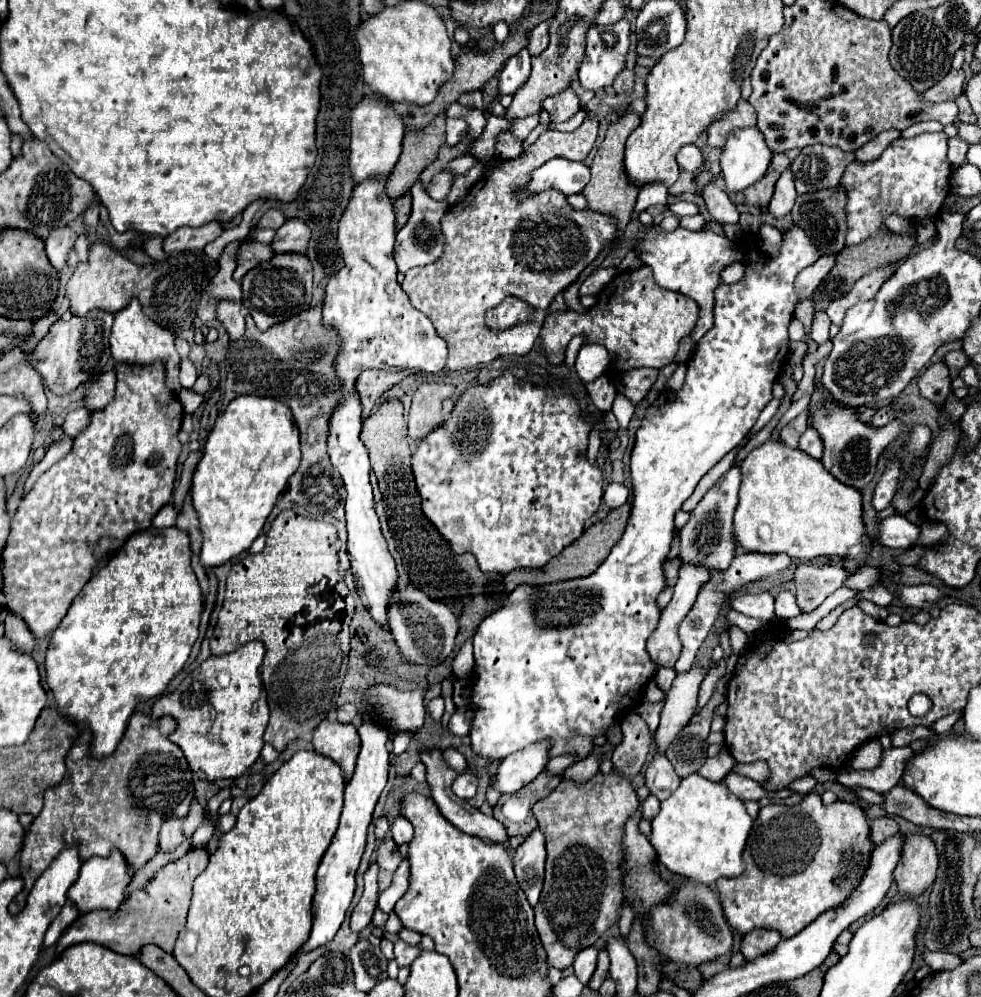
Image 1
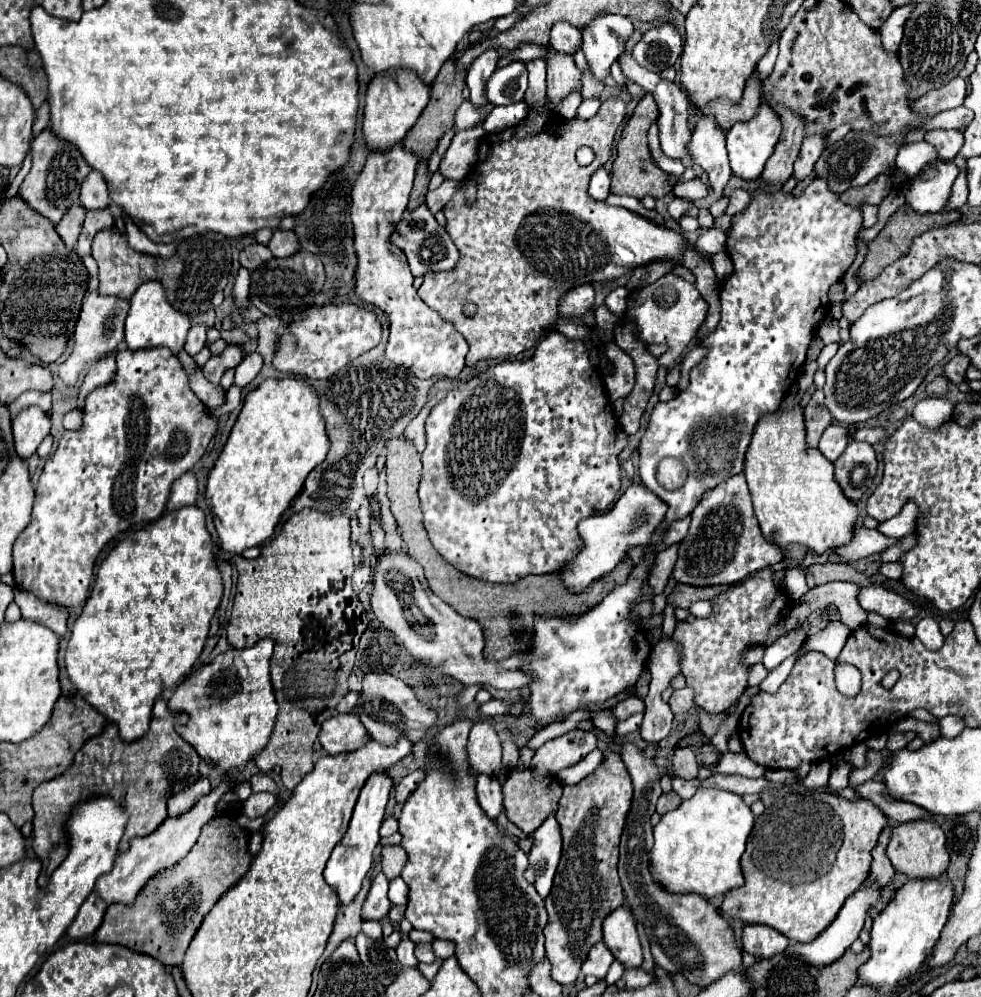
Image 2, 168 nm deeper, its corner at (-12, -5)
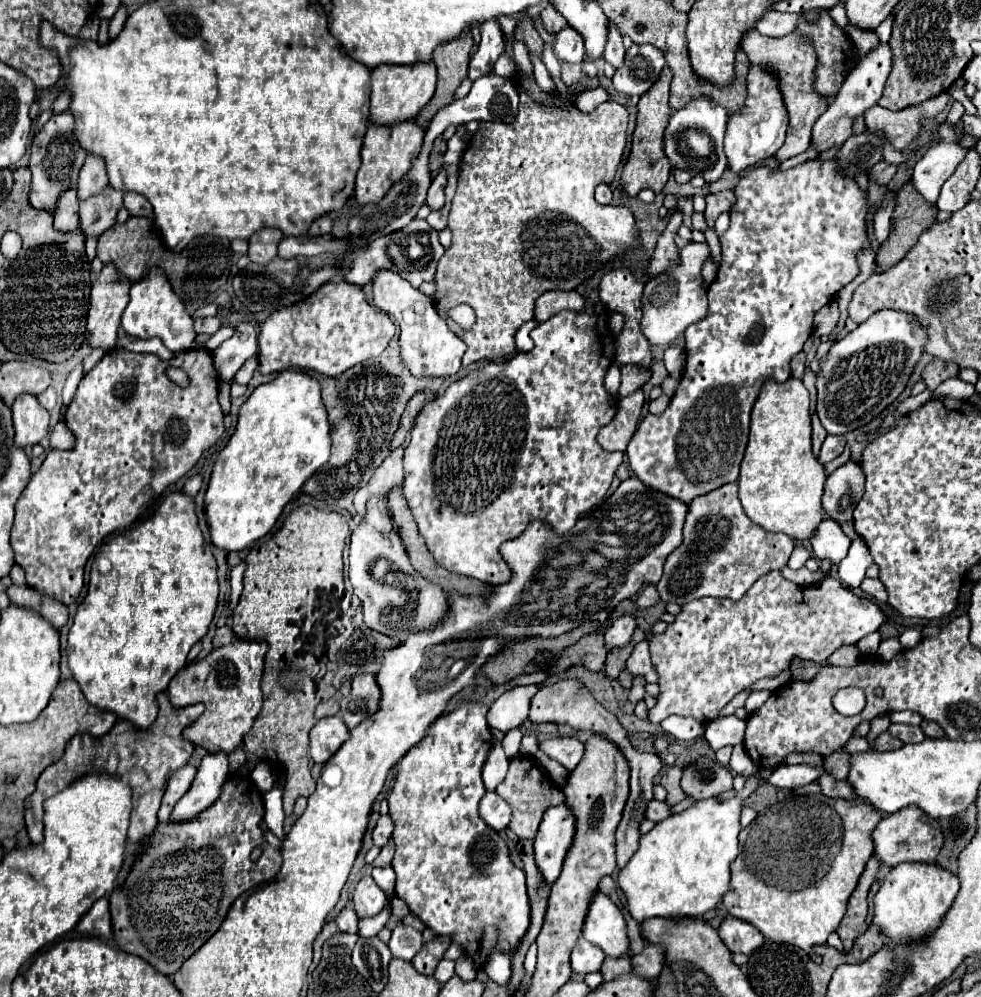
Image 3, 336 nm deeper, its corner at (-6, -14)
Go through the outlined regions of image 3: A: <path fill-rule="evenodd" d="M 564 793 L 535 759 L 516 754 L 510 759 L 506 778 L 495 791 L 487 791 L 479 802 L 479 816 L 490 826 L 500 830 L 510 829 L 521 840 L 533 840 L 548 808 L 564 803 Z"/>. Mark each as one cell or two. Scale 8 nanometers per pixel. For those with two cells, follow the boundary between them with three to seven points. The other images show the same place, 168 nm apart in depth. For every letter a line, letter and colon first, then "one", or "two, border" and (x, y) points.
A: two, border (494, 791), (510, 807), (511, 811), (507, 828)

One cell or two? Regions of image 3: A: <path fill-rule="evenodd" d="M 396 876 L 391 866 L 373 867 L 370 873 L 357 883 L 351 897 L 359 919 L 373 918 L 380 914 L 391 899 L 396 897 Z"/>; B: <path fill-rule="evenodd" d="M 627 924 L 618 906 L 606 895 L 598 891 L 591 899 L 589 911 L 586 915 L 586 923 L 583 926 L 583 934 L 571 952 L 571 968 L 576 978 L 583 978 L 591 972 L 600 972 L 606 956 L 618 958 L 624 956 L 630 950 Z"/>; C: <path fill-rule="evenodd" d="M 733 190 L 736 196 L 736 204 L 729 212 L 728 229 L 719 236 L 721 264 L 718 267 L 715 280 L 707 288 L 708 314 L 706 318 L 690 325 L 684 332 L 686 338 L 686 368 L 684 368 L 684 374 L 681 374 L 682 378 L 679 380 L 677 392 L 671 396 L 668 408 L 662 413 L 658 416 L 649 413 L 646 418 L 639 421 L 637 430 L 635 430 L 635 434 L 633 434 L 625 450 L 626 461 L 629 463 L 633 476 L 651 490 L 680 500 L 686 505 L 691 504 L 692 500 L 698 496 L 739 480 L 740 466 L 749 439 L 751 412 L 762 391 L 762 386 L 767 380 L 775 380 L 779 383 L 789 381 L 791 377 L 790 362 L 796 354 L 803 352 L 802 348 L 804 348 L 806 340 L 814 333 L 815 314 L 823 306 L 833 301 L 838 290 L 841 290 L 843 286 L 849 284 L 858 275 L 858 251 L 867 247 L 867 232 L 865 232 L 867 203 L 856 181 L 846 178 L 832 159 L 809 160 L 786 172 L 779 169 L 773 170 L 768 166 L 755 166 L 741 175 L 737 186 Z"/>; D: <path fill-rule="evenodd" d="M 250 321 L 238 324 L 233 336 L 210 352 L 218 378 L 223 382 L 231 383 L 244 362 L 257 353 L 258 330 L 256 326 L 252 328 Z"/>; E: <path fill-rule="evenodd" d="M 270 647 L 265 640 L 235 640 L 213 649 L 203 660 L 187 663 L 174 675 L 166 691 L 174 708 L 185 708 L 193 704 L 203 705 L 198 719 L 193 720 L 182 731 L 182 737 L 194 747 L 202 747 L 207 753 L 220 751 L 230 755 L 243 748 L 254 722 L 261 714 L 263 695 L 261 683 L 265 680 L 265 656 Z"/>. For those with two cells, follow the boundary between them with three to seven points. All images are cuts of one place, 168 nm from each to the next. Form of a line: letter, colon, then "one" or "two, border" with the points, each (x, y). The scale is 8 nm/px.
A: two, border (368, 873), (374, 878), (389, 900)
B: two, border (582, 937), (593, 945), (597, 945), (606, 955)
C: one
D: one
E: one

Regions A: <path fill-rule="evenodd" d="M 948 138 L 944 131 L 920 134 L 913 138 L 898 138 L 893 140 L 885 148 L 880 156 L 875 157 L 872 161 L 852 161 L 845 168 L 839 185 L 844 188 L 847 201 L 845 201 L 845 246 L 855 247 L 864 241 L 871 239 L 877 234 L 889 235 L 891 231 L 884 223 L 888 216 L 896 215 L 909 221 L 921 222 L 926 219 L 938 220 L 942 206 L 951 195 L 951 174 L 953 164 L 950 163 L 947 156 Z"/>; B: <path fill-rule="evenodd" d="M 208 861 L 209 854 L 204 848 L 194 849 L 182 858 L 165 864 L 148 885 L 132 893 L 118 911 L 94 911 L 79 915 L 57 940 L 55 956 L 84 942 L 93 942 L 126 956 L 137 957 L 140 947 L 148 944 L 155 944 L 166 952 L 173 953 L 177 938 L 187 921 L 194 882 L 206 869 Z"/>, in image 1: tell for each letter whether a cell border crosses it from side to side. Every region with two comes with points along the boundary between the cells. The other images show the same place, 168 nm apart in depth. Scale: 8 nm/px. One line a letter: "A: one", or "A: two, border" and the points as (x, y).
A: one
B: one

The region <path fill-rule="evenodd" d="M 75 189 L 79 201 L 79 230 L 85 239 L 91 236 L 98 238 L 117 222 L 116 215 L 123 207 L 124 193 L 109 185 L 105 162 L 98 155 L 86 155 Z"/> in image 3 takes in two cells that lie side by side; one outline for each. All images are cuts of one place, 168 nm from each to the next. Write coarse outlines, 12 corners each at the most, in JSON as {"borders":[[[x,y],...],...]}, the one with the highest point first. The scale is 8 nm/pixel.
{"borders":[[[86,155],[78,201],[102,193],[108,174],[101,156]],[[108,185],[79,202],[79,230],[100,237],[116,223],[123,191]]]}

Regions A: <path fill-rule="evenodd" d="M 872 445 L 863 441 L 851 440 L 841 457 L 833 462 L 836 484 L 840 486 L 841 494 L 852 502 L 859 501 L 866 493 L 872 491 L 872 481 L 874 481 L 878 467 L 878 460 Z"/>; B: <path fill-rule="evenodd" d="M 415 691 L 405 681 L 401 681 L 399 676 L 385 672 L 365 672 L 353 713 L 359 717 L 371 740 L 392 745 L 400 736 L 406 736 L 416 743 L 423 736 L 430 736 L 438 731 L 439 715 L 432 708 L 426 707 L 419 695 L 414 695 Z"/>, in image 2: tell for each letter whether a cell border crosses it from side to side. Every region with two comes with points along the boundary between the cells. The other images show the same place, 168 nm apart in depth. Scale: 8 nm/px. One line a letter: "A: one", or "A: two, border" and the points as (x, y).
A: one
B: one

